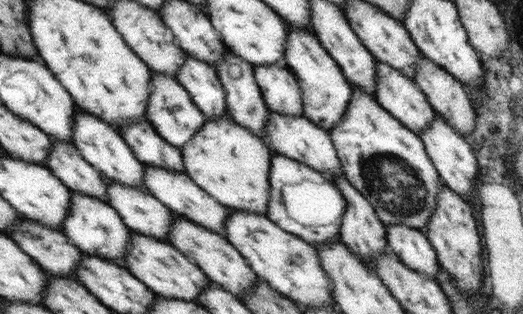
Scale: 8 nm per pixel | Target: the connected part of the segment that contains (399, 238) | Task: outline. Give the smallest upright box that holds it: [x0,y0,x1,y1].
[386,225,439,279]

